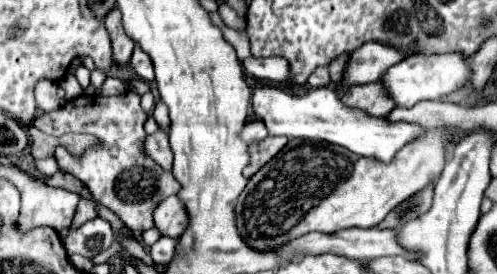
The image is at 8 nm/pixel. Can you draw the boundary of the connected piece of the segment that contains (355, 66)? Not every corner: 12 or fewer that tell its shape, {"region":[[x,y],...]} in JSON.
{"region":[[368,42],[348,60],[344,86],[376,82],[396,48]]}

